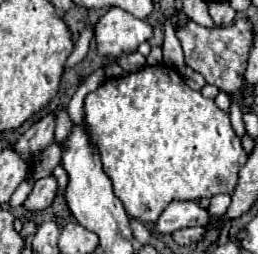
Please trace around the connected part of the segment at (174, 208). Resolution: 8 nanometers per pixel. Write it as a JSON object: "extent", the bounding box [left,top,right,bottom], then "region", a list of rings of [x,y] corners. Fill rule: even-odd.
{"extent":[156,201,210,235],"region":[[[172,201],[156,221],[156,229],[164,235],[186,227],[206,227],[210,219],[210,213],[196,201]]]}

